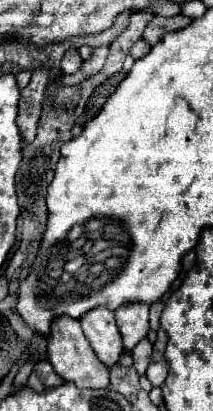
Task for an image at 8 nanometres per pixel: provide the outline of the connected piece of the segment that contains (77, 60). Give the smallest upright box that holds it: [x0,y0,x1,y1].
[60,50,82,74]

